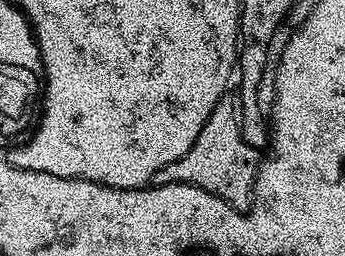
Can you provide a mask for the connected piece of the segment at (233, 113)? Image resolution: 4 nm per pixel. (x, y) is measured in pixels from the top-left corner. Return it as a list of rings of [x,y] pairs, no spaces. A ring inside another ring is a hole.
[[[227,95],[218,100],[216,107],[212,107],[212,115],[208,115],[204,127],[200,127],[200,135],[196,135],[196,143],[192,143],[192,147],[188,147],[188,151],[180,159],[156,171],[154,185],[175,183],[194,185],[197,189],[208,191],[235,207],[246,207],[251,204],[260,153],[248,143],[244,143],[240,109],[235,98],[233,101],[232,97]]]

